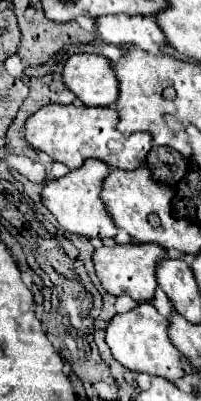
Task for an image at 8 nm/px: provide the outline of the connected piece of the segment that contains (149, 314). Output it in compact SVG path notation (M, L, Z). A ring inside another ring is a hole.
M139 303L135 309L119 313L109 321L105 341L113 353L113 359L117 359L129 371L159 375L169 381L175 381L177 377L183 377L185 371L179 361L179 349L167 337L167 325L169 319L159 315L151 303Z

